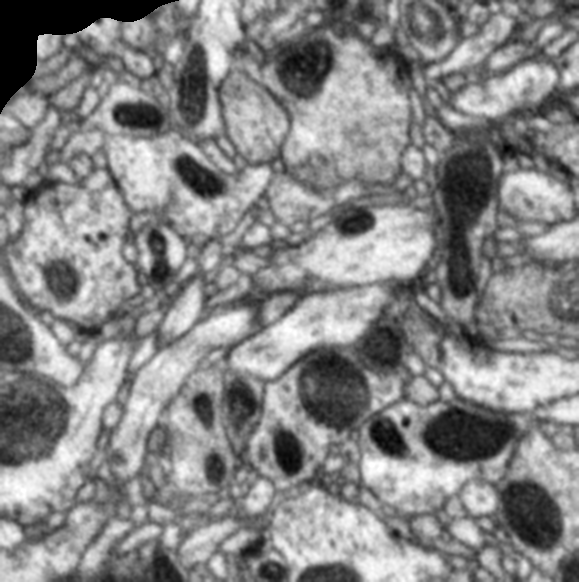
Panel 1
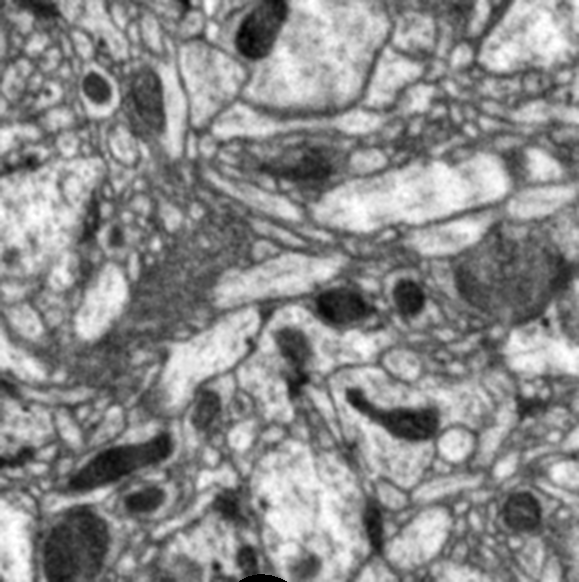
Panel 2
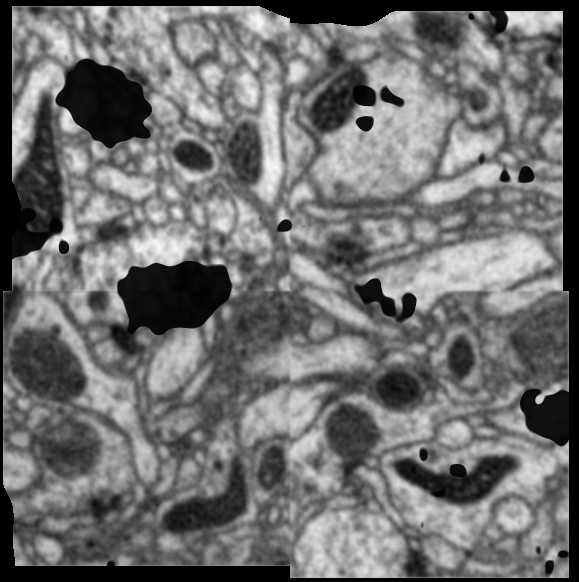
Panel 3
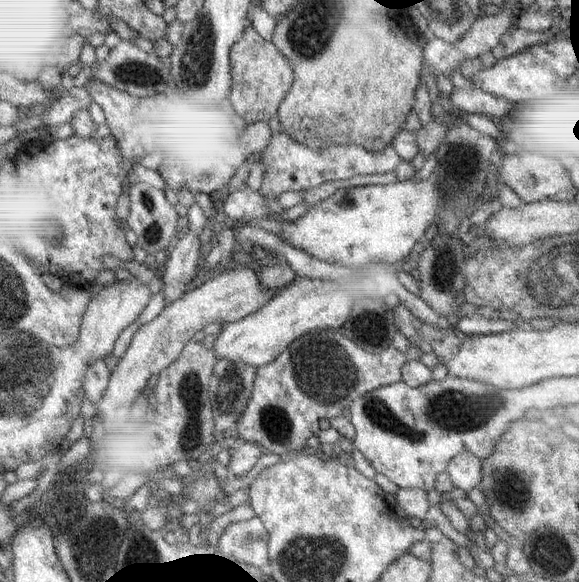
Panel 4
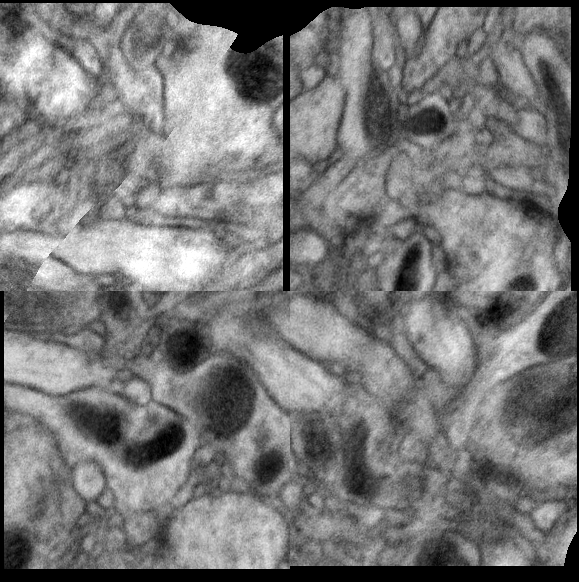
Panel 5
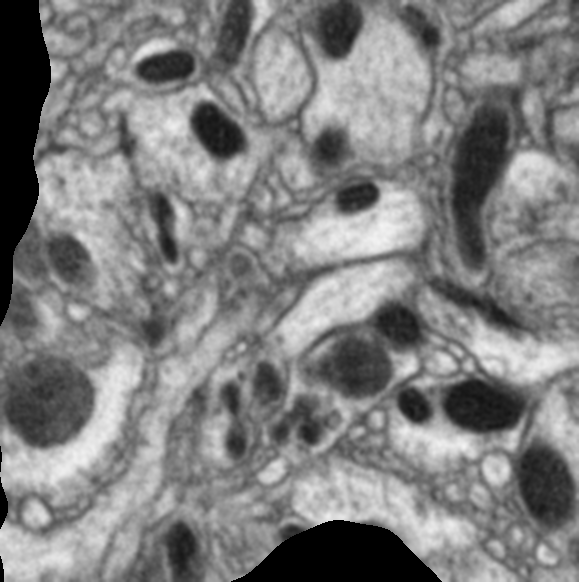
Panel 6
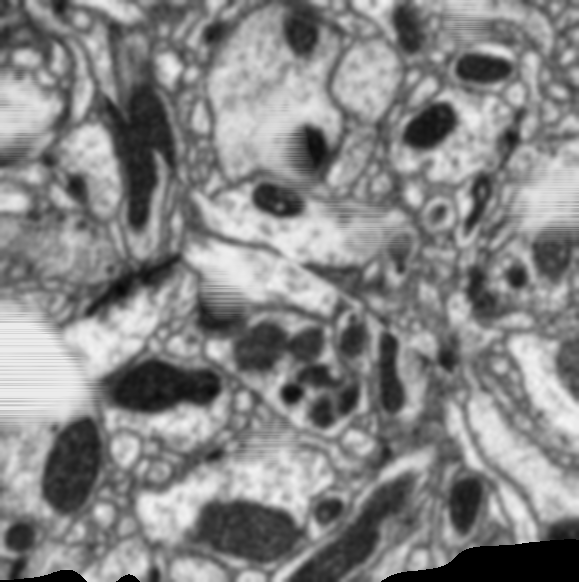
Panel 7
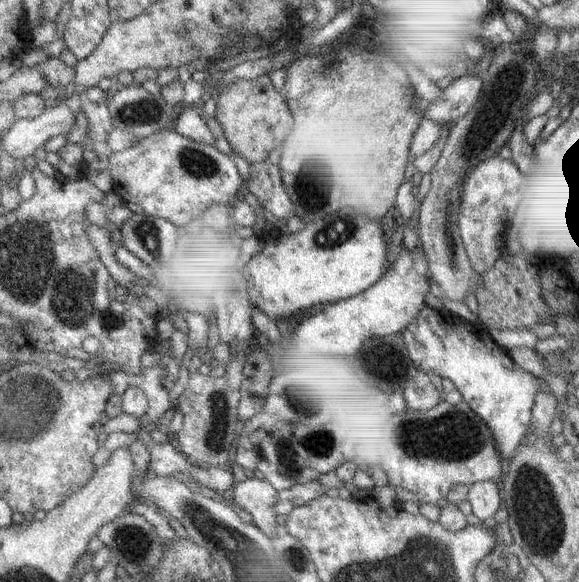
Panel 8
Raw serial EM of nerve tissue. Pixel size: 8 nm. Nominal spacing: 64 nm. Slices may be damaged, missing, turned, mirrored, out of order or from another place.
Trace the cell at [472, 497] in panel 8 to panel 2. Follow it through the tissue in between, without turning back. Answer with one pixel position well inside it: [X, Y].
[456, 446]

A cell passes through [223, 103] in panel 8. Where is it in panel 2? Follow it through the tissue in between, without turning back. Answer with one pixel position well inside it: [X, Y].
[212, 79]

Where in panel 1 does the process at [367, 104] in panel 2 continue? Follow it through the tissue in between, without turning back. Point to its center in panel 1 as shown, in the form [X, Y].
[469, 52]

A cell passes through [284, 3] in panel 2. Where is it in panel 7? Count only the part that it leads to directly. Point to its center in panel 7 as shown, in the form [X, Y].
[267, 86]

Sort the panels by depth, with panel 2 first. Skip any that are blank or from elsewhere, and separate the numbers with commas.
2, 3, 5, 4, 1, 6, 7, 8

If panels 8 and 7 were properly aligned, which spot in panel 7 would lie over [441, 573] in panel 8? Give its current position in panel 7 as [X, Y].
[169, 523]

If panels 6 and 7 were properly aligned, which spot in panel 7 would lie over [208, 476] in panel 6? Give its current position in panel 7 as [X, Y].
[428, 435]

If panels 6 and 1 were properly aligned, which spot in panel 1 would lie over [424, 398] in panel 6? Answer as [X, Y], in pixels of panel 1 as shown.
[401, 429]

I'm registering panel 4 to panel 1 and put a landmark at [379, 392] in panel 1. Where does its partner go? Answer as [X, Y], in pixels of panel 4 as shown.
[372, 375]

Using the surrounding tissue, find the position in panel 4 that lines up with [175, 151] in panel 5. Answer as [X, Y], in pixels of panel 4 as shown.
[382, 105]

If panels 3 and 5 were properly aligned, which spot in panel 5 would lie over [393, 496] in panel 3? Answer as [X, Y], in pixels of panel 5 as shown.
[187, 474]

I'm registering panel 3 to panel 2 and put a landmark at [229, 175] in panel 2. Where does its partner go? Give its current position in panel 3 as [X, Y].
[291, 249]

